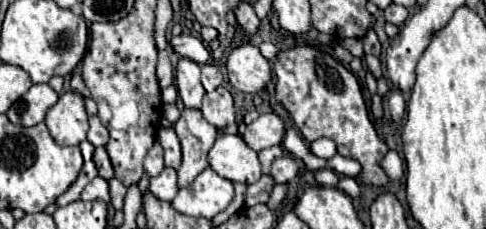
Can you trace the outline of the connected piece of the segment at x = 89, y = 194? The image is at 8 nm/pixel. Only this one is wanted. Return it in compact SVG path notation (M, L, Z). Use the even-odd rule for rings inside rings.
M96 176L80 194L80 200L90 202L90 200L104 200L110 202L110 194L108 194L108 182L100 180L100 176Z

